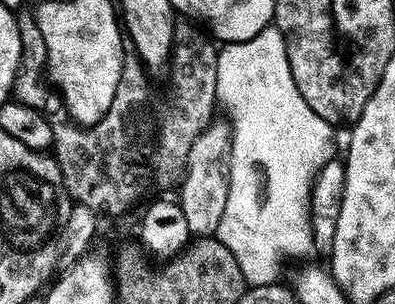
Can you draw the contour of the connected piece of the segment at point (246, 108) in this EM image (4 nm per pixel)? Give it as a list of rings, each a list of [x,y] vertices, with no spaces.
[[[274,24],[258,32],[258,36],[250,36],[250,40],[219,47],[216,97],[228,108],[232,150],[226,162],[229,195],[215,237],[234,252],[234,260],[238,260],[238,268],[242,268],[242,276],[249,287],[271,286],[277,281],[278,266],[284,256],[313,253],[310,187],[316,173],[333,161],[334,126],[322,120],[322,116],[302,100],[302,92],[298,92],[292,79],[284,37]]]

